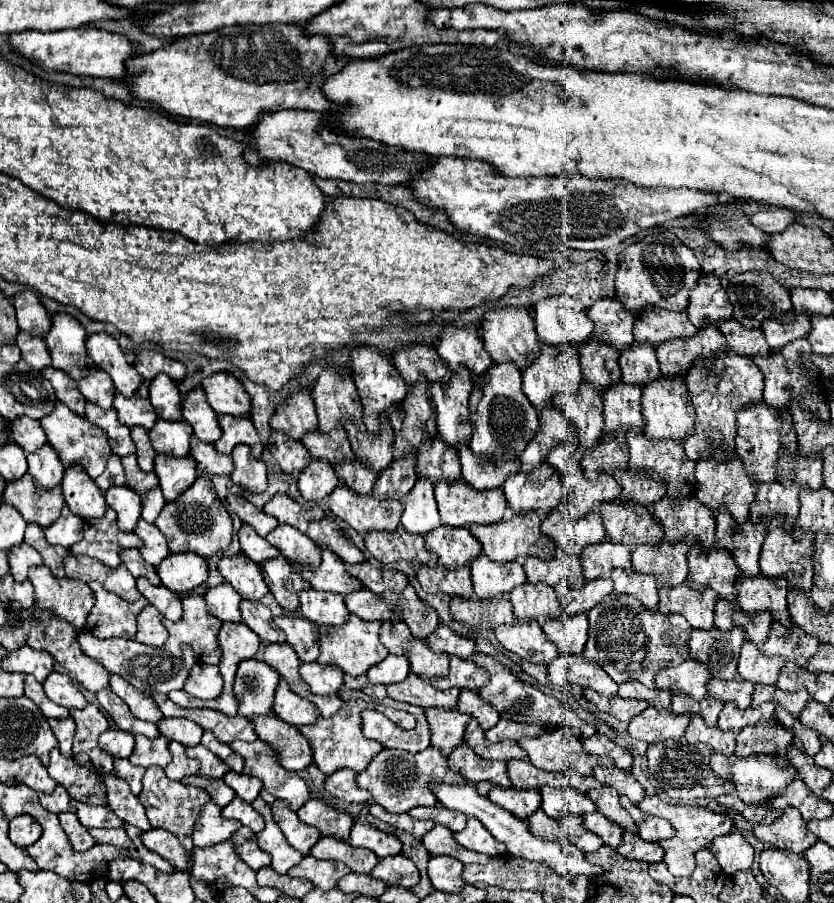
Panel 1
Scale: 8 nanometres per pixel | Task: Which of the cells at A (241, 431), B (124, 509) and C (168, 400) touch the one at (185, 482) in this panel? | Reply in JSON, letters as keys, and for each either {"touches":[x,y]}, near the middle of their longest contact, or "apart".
{"A":"apart","B":"apart","C":"apart"}

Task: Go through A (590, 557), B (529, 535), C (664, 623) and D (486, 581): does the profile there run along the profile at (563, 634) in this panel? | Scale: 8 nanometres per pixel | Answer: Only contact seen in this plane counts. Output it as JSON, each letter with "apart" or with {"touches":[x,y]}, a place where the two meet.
{"A":"apart","B":"apart","C":{"touches":[587,633]},"D":"apart"}

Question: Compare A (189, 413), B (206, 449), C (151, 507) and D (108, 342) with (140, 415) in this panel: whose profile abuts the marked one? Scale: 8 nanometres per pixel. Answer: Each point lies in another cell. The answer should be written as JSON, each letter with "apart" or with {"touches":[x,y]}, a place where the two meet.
{"A":"apart","B":"apart","C":"apart","D":{"touches":[126,396]}}

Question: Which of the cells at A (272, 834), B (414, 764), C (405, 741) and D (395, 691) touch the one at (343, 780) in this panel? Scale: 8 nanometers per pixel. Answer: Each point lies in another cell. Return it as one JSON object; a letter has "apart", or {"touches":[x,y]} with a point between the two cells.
{"A":"apart","B":{"touches":[363,788]},"C":"apart","D":"apart"}

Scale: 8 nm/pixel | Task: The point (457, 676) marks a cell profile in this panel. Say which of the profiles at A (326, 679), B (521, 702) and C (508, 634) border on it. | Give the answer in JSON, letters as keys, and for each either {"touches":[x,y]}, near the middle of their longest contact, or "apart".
{"A":"apart","B":{"touches":[483,671]},"C":"apart"}

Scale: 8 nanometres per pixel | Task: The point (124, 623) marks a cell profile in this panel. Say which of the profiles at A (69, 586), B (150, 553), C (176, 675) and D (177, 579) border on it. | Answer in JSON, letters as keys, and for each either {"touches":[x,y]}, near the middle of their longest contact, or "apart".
{"A":{"touches":[92,605]},"B":"apart","C":{"touches":[108,637]},"D":"apart"}

